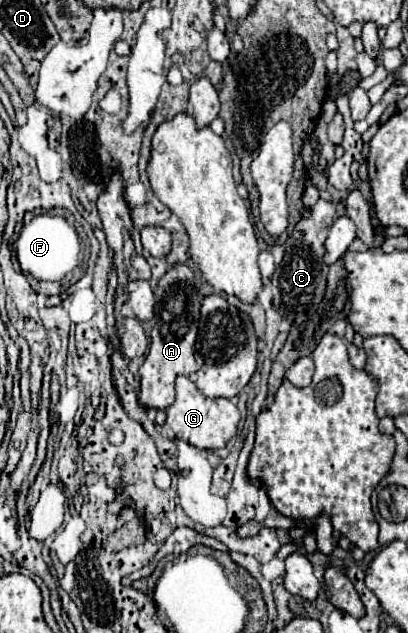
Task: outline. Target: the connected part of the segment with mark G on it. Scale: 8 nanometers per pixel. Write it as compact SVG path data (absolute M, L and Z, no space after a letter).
M185 375L177 377L175 389L177 389L177 399L167 409L167 425L173 429L175 437L197 449L223 449L227 445L227 441L237 433L239 409L229 399L205 397L195 387L195 383Z

